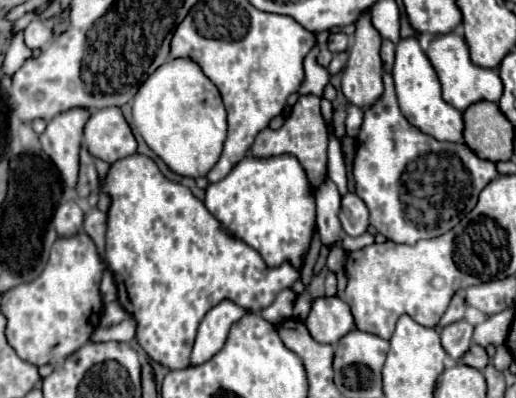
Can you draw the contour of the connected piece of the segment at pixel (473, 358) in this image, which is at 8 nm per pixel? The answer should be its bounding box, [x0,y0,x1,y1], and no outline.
[461,345,489,371]

